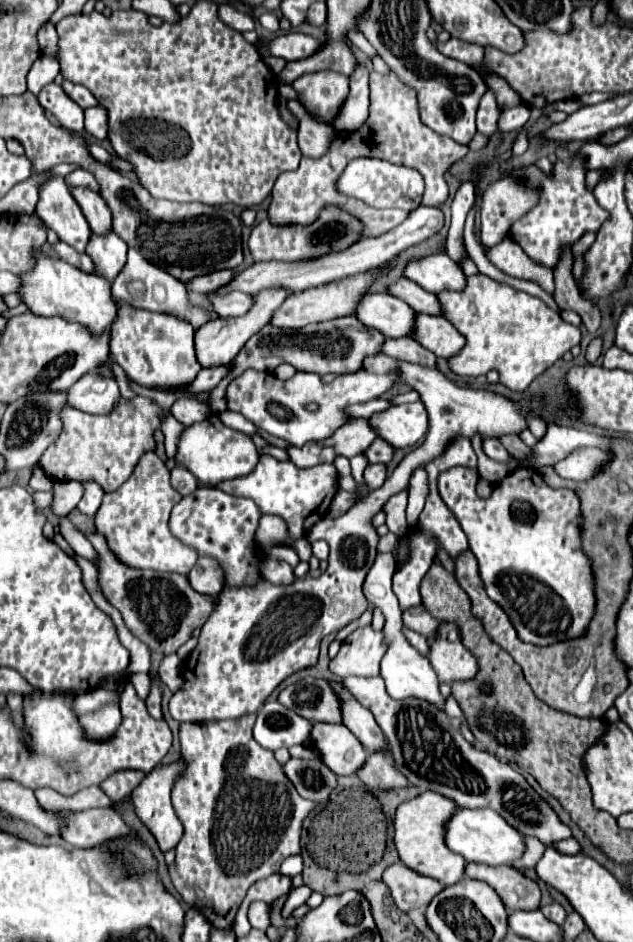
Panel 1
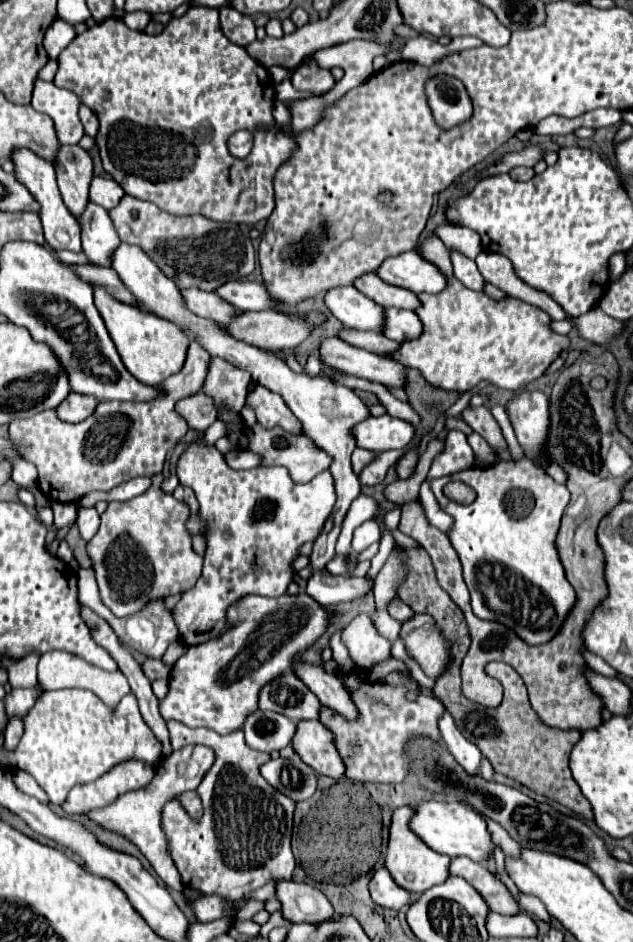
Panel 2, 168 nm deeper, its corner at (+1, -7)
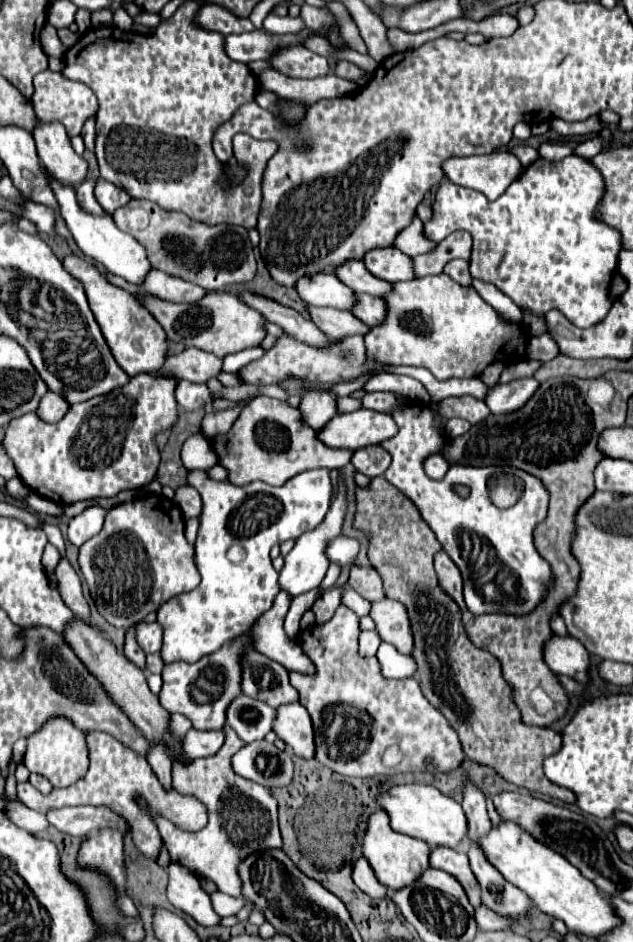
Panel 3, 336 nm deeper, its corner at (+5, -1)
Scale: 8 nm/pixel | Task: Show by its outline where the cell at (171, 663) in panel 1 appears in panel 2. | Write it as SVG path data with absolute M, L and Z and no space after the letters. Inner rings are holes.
M147 660L143 666L145 676L149 676L149 680L159 680L159 678L169 678L171 666L165 664L163 660Z

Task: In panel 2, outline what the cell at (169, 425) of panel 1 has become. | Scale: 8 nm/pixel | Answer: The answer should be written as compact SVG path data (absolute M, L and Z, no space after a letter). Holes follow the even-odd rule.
M199 432L195 436L195 440L185 448L185 452L179 456L177 462L177 476L179 482L183 486L189 486L197 500L199 500L199 514L201 518L211 524L209 532L205 534L207 540L207 552L205 552L205 562L203 562L203 574L199 578L199 582L187 590L179 604L173 608L175 610L175 618L179 620L179 632L181 638L187 646L195 646L195 644L203 644L207 640L211 640L213 636L221 634L227 626L225 620L225 610L229 608L229 604L237 602L241 596L245 594L261 594L261 596L279 596L283 592L287 592L289 582L295 576L293 570L293 562L299 556L299 548L305 542L313 542L333 506L335 506L335 486L333 486L333 478L331 472L321 472L319 476L315 476L311 482L307 484L295 484L287 472L287 468L281 466L269 466L269 468L253 468L253 470L233 470L223 462L223 454L207 444L203 440L203 432Z

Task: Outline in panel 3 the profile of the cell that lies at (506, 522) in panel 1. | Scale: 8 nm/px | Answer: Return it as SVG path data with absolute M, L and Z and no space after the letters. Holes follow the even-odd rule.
M407 402L389 414L397 422L399 432L381 442L381 446L391 454L391 466L387 468L385 478L415 504L443 550L459 566L465 582L467 608L473 614L531 612L541 602L541 596L545 596L553 578L549 564L533 546L533 528L545 518L549 504L543 482L523 470L511 470L523 480L523 496L515 506L501 510L491 502L487 488L487 478L493 476L497 468L451 464L443 480L431 480L423 470L423 462L431 455L441 454L448 441L446 432L433 426L433 410L425 402ZM459 484L471 488L467 498L461 498L455 492L455 486Z

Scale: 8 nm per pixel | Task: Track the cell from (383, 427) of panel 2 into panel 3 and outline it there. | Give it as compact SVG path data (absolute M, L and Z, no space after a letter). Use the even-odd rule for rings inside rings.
M355 410L351 414L337 414L317 432L317 438L329 448L359 450L369 444L379 444L397 432L397 424L385 412Z

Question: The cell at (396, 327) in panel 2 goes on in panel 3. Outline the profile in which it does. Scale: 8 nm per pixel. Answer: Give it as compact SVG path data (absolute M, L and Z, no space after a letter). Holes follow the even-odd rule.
M355 294L351 314L367 326L375 326L377 322L381 322L381 316L385 316L385 304L381 298L375 298L371 294Z

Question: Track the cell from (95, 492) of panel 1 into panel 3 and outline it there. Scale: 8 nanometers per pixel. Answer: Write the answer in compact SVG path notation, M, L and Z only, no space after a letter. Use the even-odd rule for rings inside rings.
M91 506L79 516L71 518L69 520L69 540L79 548L81 544L85 544L89 538L93 538L101 530L105 516L107 516L105 508Z

